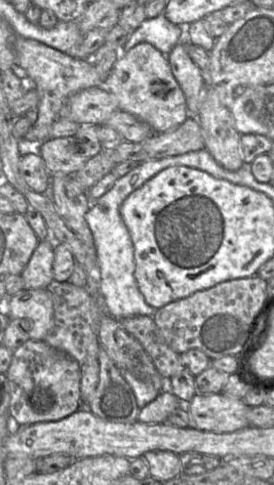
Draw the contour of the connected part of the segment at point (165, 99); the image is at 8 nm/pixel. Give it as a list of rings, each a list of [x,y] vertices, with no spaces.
[[[139,43],[118,58],[104,86],[116,96],[119,110],[147,123],[156,134],[172,130],[190,117],[184,93],[173,76],[167,58],[149,43]]]

